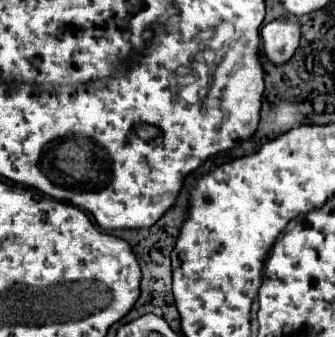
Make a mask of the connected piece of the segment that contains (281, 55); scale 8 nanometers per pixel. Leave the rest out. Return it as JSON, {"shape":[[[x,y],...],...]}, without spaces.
{"shape":[[[286,16],[286,18],[274,20],[274,22],[266,24],[260,32],[262,50],[264,50],[266,58],[276,66],[280,66],[292,58],[294,50],[298,48],[298,40],[300,40],[300,26],[298,26],[296,16]]]}

